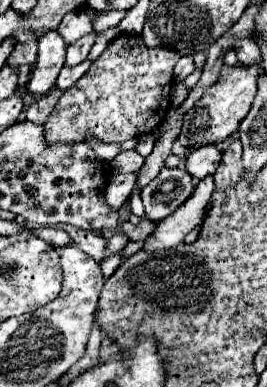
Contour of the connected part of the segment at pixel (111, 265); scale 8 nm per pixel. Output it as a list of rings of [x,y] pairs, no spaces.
[[[115,253],[115,255],[111,255],[109,259],[101,261],[101,273],[103,273],[103,277],[107,279],[107,277],[119,267],[119,263],[121,263],[121,255],[119,255],[119,253]]]

